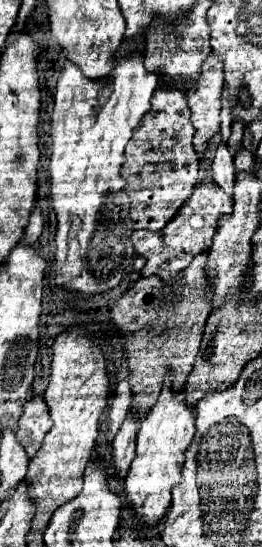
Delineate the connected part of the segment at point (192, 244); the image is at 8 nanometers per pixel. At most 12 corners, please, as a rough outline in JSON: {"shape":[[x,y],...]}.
{"shape":[[200,184],[157,232],[135,230],[142,276],[176,284],[208,252],[230,196]]}

